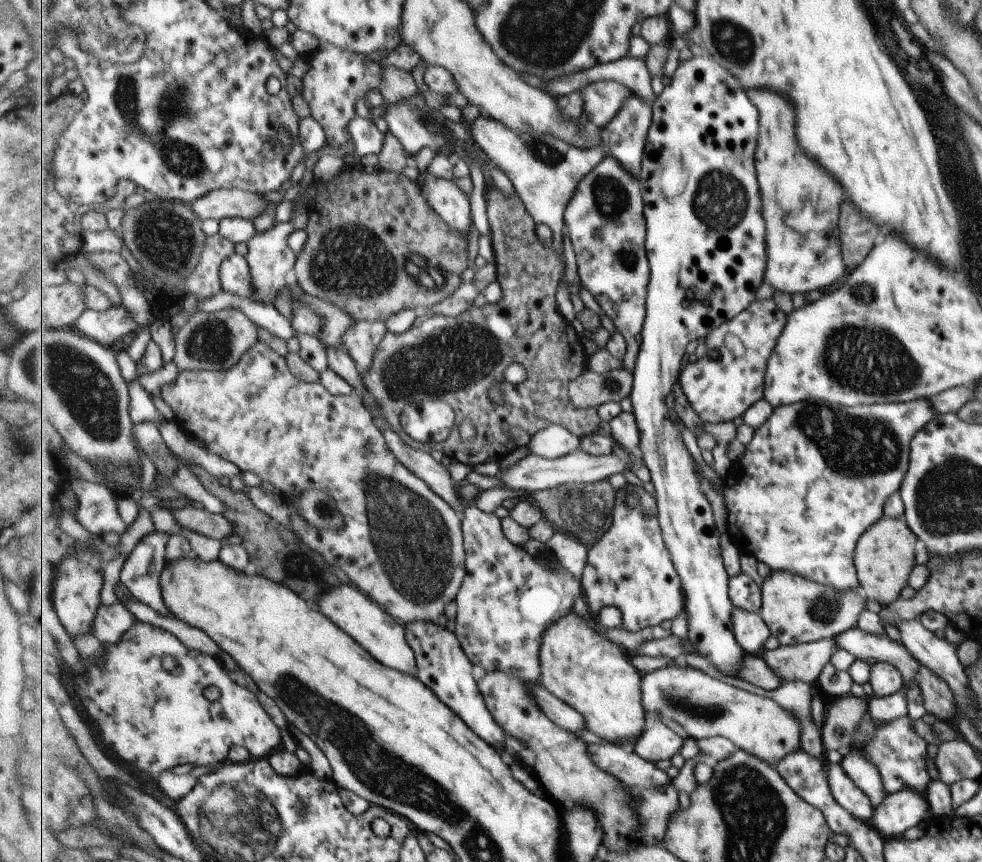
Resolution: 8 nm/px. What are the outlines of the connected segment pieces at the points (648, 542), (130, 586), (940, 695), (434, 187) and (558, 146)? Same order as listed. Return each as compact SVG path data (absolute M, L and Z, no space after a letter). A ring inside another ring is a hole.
M626 482L626 486L617 490L614 504L614 526L607 531L604 537L593 547L590 547L587 566L583 573L585 602L590 613L594 616L607 608L614 606L622 613L621 628L629 632L637 632L643 628L657 626L665 620L673 620L687 610L687 594L683 588L682 577L679 576L675 562L671 558L670 549L667 548L659 522L658 500L649 492L645 492L643 485L637 486ZM636 494L639 503L635 508L627 504L627 496Z
M155 531L133 550L120 572L120 582L137 600L149 604L163 616L169 616L169 608L163 600L161 578L165 568L167 532Z
M922 667L916 679L926 713L943 720L953 720L956 716L953 694L946 682L929 669Z
M428 169L419 171L418 176L419 186L431 208L434 208L435 212L438 212L451 228L469 236L473 228L471 202L463 194L463 190L459 190L459 186L452 180L439 178Z
M479 115L473 122L464 123L471 130L472 138L490 160L510 179L515 192L521 197L525 208L536 224L546 224L553 232L552 248L563 255L564 219L567 206L574 199L581 180L593 172L605 157L604 144L597 148L581 149L551 134L529 134L515 132L505 124Z

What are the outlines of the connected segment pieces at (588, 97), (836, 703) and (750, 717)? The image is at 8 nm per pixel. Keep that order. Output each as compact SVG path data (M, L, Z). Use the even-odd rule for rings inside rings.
M595 82L583 90L583 110L593 126L605 128L630 98L633 98L633 91L620 82Z
M851 694L837 697L825 707L820 739L826 751L844 751L849 747L853 730L868 711L867 698Z
M675 665L657 669L642 677L642 692L647 711L675 720L696 741L713 736L729 738L739 749L767 762L775 758L781 763L800 751L802 722L795 712L789 712L769 695L759 696L735 688L703 670Z

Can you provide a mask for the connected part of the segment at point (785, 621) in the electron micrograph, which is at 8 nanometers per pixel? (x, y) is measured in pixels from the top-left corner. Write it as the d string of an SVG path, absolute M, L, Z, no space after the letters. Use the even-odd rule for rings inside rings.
M787 570L771 571L762 582L762 597L763 606L759 613L783 646L801 646L841 635L843 631L855 628L860 612L867 610L866 597L860 588L837 592Z

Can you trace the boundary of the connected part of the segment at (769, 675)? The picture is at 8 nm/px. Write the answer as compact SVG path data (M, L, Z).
M748 653L746 654L745 662L741 664L739 679L769 692L777 690L784 684L783 678L775 670L771 670L767 666L767 661L764 657Z

